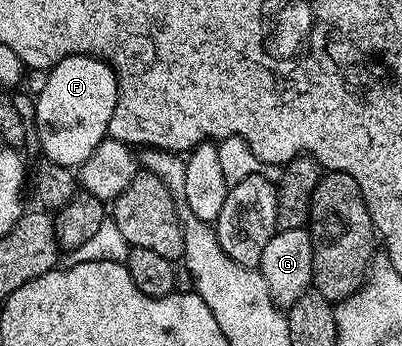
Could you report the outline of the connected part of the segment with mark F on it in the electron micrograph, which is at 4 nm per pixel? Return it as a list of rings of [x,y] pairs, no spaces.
[[[68,56],[48,69],[43,90],[36,93],[35,101],[43,156],[61,167],[77,170],[95,146],[106,139],[117,105],[117,75],[112,66],[95,56]]]

